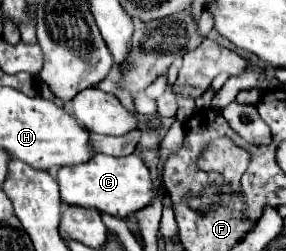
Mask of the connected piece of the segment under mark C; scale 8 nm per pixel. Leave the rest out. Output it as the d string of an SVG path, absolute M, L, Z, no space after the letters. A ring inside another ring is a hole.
M96 153L88 163L58 169L58 185L60 185L62 203L92 207L120 219L134 215L136 211L152 205L152 201L160 193L160 189L152 183L146 163L138 155L112 157L112 155Z

